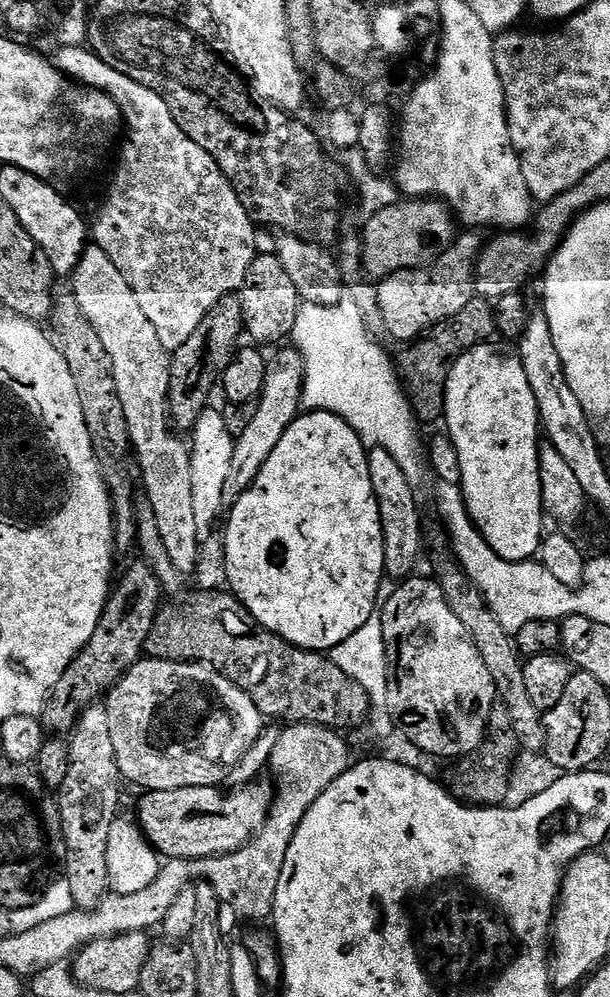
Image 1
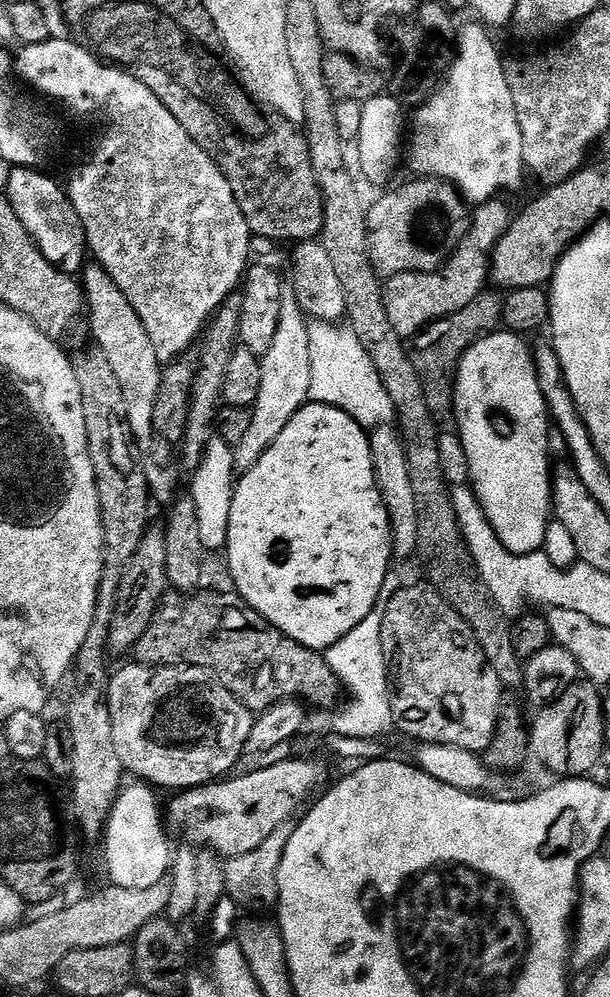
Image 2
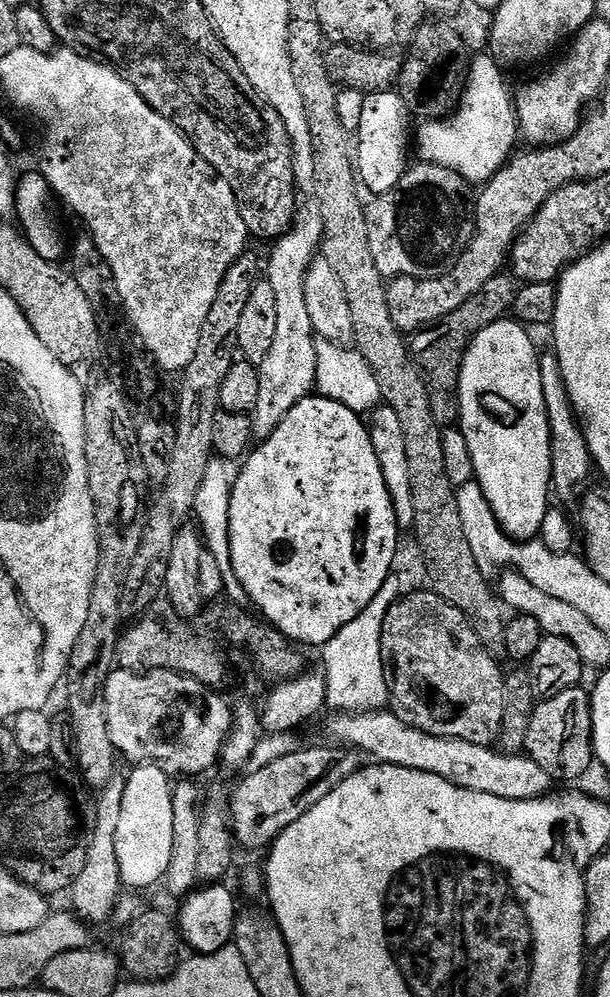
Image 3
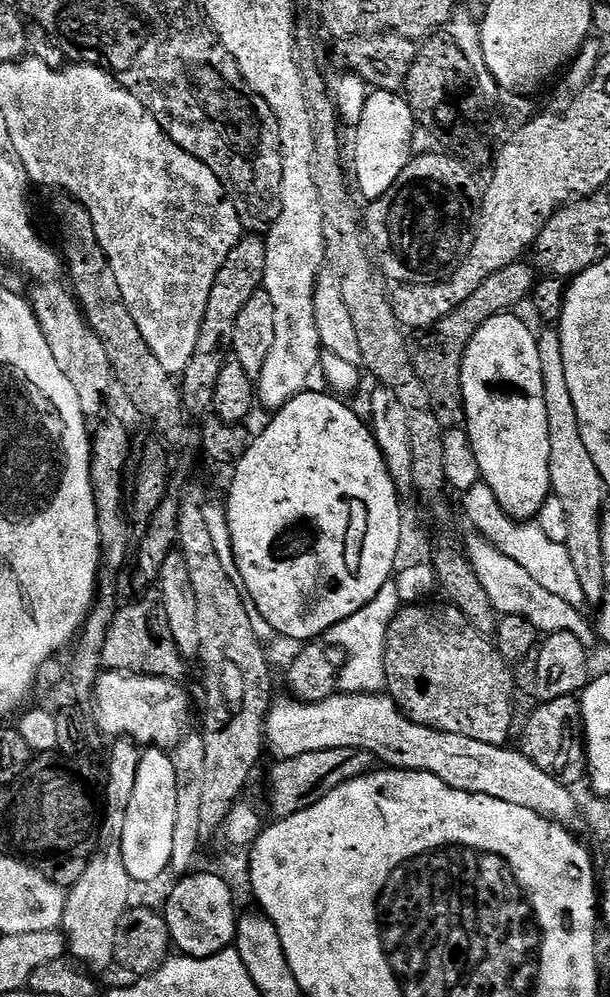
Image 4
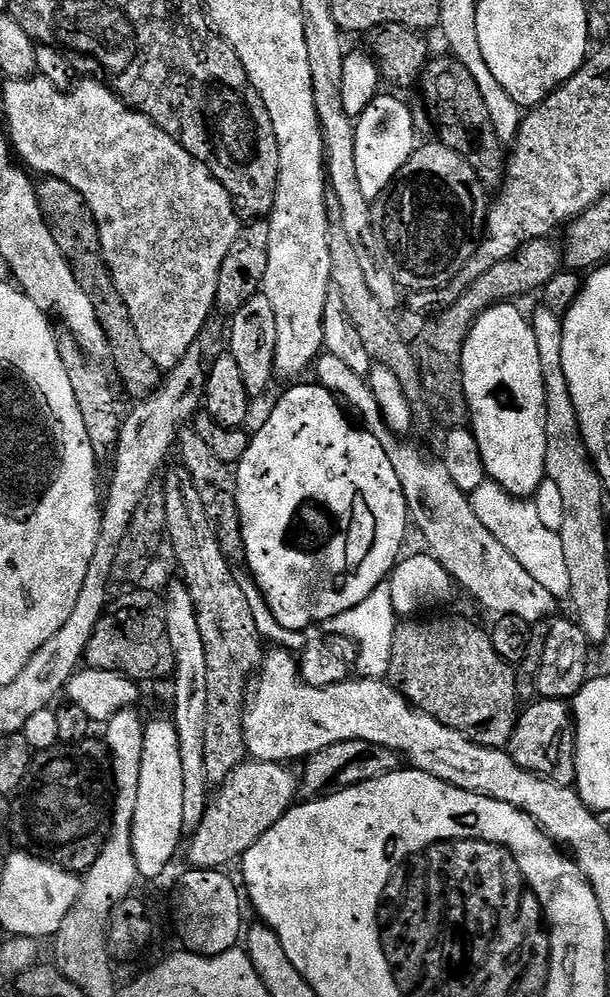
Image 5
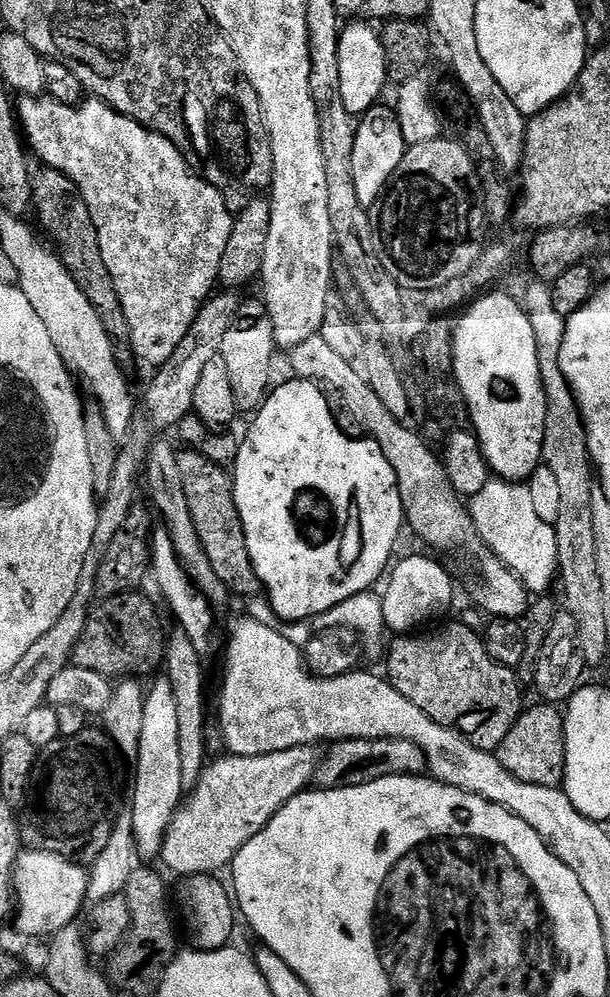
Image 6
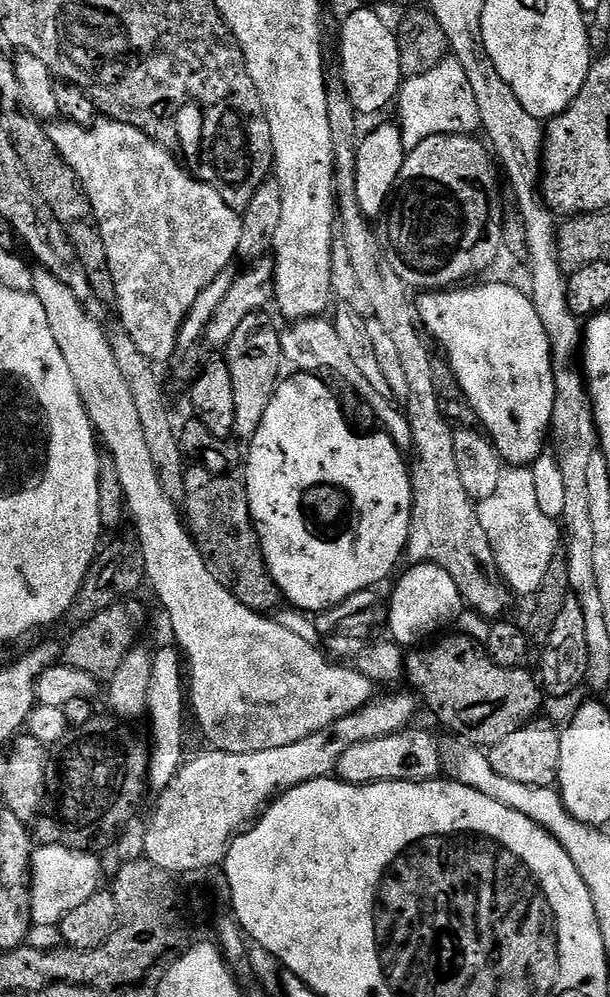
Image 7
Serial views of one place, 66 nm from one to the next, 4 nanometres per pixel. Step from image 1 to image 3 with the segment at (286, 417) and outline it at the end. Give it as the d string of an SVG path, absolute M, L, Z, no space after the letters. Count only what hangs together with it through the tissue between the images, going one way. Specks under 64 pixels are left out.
M315 206L301 207L291 228L271 245L272 257L266 260L266 282L274 290L278 305L278 327L274 333L274 346L260 365L258 406L251 413L252 431L266 438L280 425L282 418L298 402L302 402L316 387L317 337L312 330L310 313L306 310L306 270L317 259L318 245L324 239L320 210Z

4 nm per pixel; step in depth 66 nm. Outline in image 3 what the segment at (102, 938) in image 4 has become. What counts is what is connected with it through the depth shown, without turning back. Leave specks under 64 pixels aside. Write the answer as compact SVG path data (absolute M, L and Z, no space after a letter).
M115 774L105 788L99 789L96 801L96 821L94 834L90 842L90 850L86 854L86 866L82 874L78 874L76 883L70 889L72 896L71 911L85 922L104 920L116 911L116 904L122 895L120 871L118 870L118 849L115 848L118 818L122 814L122 794L126 794L126 779L123 775Z

